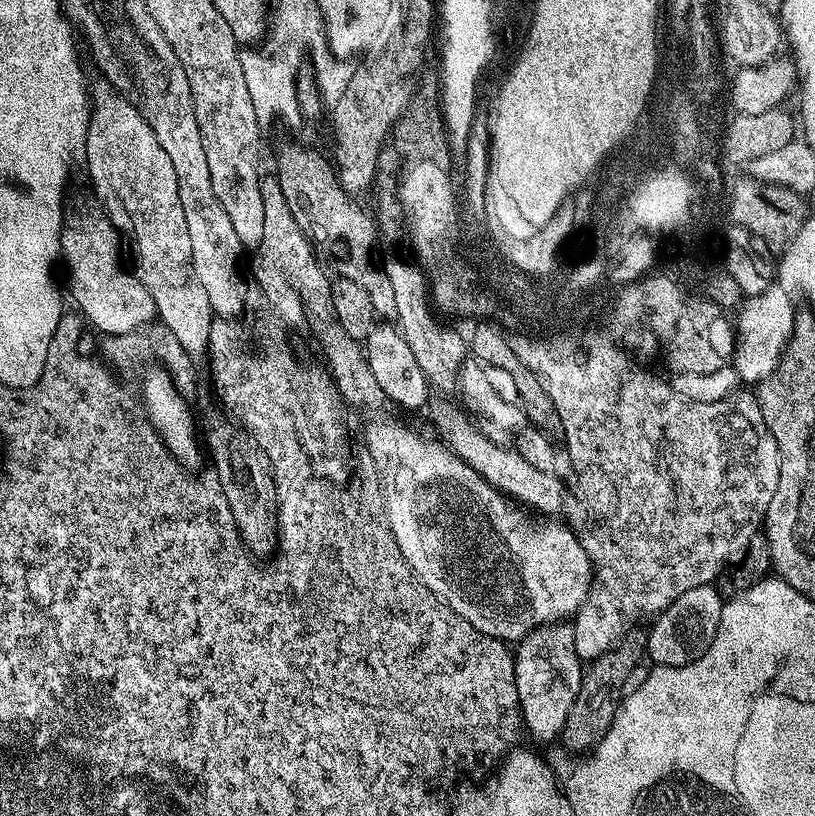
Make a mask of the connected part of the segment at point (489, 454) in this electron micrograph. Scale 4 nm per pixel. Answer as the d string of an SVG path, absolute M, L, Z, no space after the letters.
M440 408L435 412L434 420L442 434L441 441L456 456L463 458L487 484L491 484L513 501L519 502L525 509L533 510L544 518L559 517L559 512L564 508L565 481L554 474L546 474L537 467L530 466L526 458L511 447L496 445L477 429L469 415L457 410Z

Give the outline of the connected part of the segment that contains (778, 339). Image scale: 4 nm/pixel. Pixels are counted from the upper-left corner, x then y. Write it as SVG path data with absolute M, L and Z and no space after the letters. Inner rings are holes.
M769 286L766 291L747 297L739 305L735 313L737 316L734 316L734 351L730 364L740 375L741 381L749 380L752 386L759 385L780 364L798 311L797 305L792 305L792 296L789 289Z

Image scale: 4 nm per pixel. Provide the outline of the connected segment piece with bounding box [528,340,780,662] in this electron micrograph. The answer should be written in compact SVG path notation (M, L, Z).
M592 340L592 352L580 352L580 356L576 356L576 360L528 360L528 365L532 364L528 370L529 373L540 372L540 376L544 376L544 380L548 380L548 390L544 393L544 396L546 397L548 393L552 392L552 395L546 398L546 400L547 403L552 406L553 410L556 411L557 418L560 419L560 428L564 431L565 446L563 444L563 447L566 449L566 453L572 463L571 479L573 481L576 480L576 500L580 503L581 510L588 515L584 520L584 529L579 529L578 535L580 537L580 544L586 550L586 554L592 563L594 579L592 582L592 589L588 591L588 597L584 599L582 606L576 612L574 619L571 621L574 650L582 662L597 660L599 656L609 652L609 650L620 643L620 639L623 638L624 635L631 632L632 629L637 627L641 622L644 622L640 620L646 619L645 621L647 621L649 618L659 616L660 613L665 612L675 600L682 598L682 594L686 594L686 590L694 590L698 586L712 584L716 577L719 576L720 571L727 568L730 561L740 555L740 551L744 549L746 542L750 542L750 538L761 531L764 523L764 515L768 513L768 507L770 506L770 498L774 498L774 490L780 484L778 482L778 474L780 473L780 451L778 450L778 442L774 442L774 434L768 429L768 424L762 418L760 404L756 401L756 397L751 391L743 392L743 390L740 390L735 394L729 394L729 396L722 398L718 402L690 402L689 400L683 400L681 396L678 396L673 392L671 383L664 381L663 384L658 377L647 376L638 365L631 364L631 362L628 361L628 356L624 352L625 349L621 347L620 344L612 348L609 347L609 340Z

